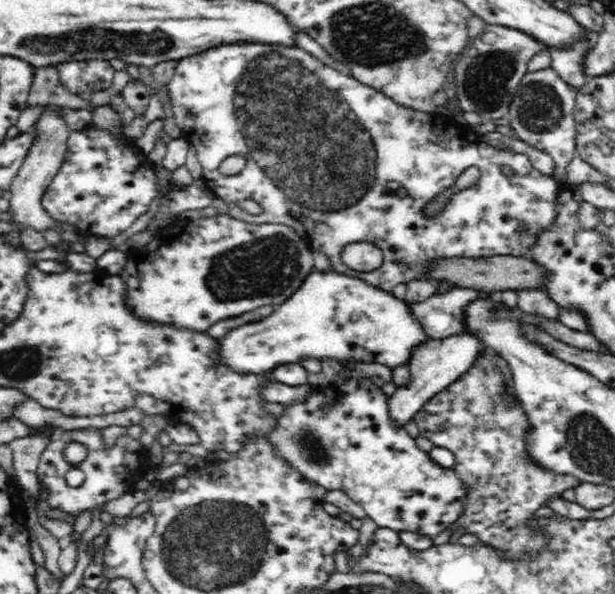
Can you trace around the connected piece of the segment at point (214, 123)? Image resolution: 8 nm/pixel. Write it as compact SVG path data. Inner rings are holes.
M236 43L234 45L218 45L212 49L206 49L202 53L184 57L177 60L174 74L167 83L170 102L174 111L176 125L182 130L185 139L194 146L198 162L202 166L204 176L202 181L209 185L209 191L216 199L222 199L230 208L229 216L246 223L280 223L291 227L298 236L304 239L309 248L322 251L330 260L331 267L338 273L344 273L348 277L356 277L385 292L392 292L392 288L398 283L408 283L412 279L426 279L426 267L434 259L446 259L446 257L492 257L496 255L512 255L514 257L530 258L530 248L535 245L542 229L548 229L554 225L556 219L555 194L558 183L550 176L538 172L529 161L526 154L516 153L509 149L496 149L486 143L482 136L478 135L472 127L460 125L452 117L438 117L432 113L420 113L416 109L400 107L386 95L374 91L372 87L360 85L356 79L346 77L333 67L324 65L320 59L316 59L306 50L298 47L286 47L285 45L268 45L267 43ZM230 155L243 155L246 157L246 166L237 175L223 175L219 168L224 159ZM501 166L510 166L514 174L507 177L500 170ZM469 167L477 167L481 177L474 186L470 186L450 197L442 212L436 216L426 216L422 213L424 205L430 203L434 197L438 197L442 191L452 187L458 177ZM322 181L330 185L330 189L322 189ZM244 199L253 199L262 207L261 214L252 215L240 207ZM367 242L380 251L383 251L383 263L374 271L356 271L350 269L340 257L340 253L346 245Z

